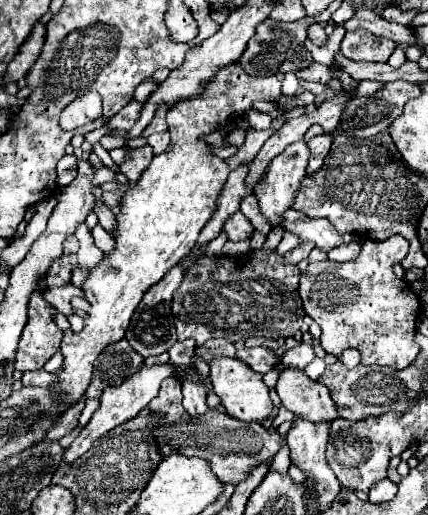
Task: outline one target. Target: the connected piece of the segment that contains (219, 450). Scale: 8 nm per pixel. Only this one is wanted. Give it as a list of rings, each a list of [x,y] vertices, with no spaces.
[[[168,377],[166,381],[162,381],[160,393],[154,397],[154,401],[150,401],[148,407],[152,413],[160,411],[166,415],[162,421],[162,427],[154,431],[160,453],[164,453],[164,457],[168,457],[170,453],[204,457],[210,461],[216,477],[222,483],[232,483],[232,485],[242,483],[248,477],[250,467],[272,461],[284,443],[280,433],[276,431],[270,433],[260,423],[240,421],[222,411],[208,411],[202,417],[190,417],[182,407],[182,389],[176,377]]]

